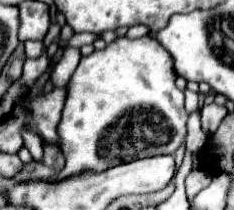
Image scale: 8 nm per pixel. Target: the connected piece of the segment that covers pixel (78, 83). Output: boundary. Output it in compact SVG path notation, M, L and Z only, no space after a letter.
M143 36L143 38L137 38L137 40L129 40L129 38L117 38L115 42L107 44L103 50L95 50L91 52L89 56L81 58L75 74L71 76L69 84L67 84L67 100L65 100L65 108L63 108L63 116L61 116L61 122L57 126L57 134L59 134L59 148L65 156L65 166L59 174L55 174L53 178L49 178L49 182L53 180L67 180L69 176L77 176L77 174L83 174L83 172L103 172L103 170L109 170L117 164L125 164L125 162L131 162L131 160L139 160L139 158L147 158L147 156L157 156L157 154L173 154L177 150L177 146L185 140L185 124L187 124L187 112L183 108L183 92L177 90L175 86L175 68L173 68L173 58L169 56L169 52L165 52L165 48L161 48L161 44L157 44L157 40L149 38L149 36Z

